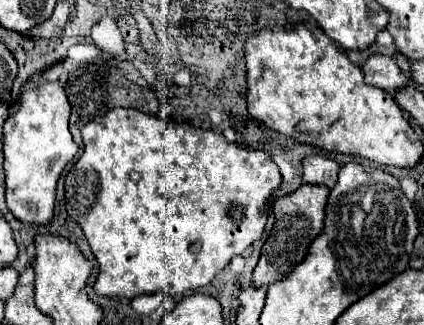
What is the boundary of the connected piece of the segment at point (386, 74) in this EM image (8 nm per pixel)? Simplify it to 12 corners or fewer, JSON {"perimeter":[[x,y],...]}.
{"perimeter":[[374,54],[362,64],[364,82],[386,92],[406,84],[390,56]]}

